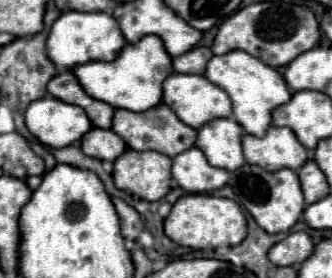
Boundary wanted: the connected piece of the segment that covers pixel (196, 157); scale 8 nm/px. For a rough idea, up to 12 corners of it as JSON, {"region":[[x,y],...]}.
{"region":[[198,147],[172,159],[172,177],[186,193],[228,183]]}

